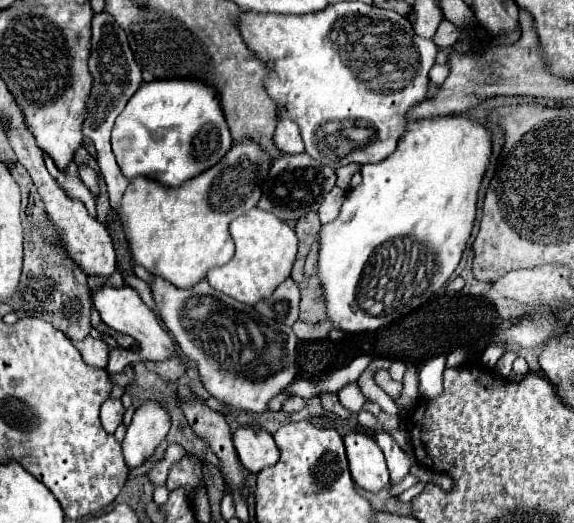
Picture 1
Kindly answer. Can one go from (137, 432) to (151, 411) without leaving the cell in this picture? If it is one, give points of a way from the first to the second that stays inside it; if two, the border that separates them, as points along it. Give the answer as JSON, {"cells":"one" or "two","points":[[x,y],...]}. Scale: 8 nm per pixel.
{"cells":"one","points":[[145,423]]}

